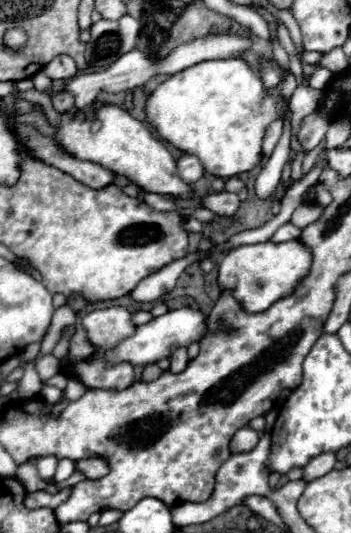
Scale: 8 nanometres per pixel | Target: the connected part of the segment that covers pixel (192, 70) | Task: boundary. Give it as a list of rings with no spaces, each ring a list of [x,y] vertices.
[[[220,59],[220,61],[202,61],[196,63],[160,83],[146,101],[148,123],[158,131],[158,135],[174,145],[176,149],[190,153],[200,159],[202,167],[214,177],[236,177],[252,171],[262,161],[260,145],[266,133],[266,127],[280,117],[278,97],[266,93],[262,79],[244,59]]]

